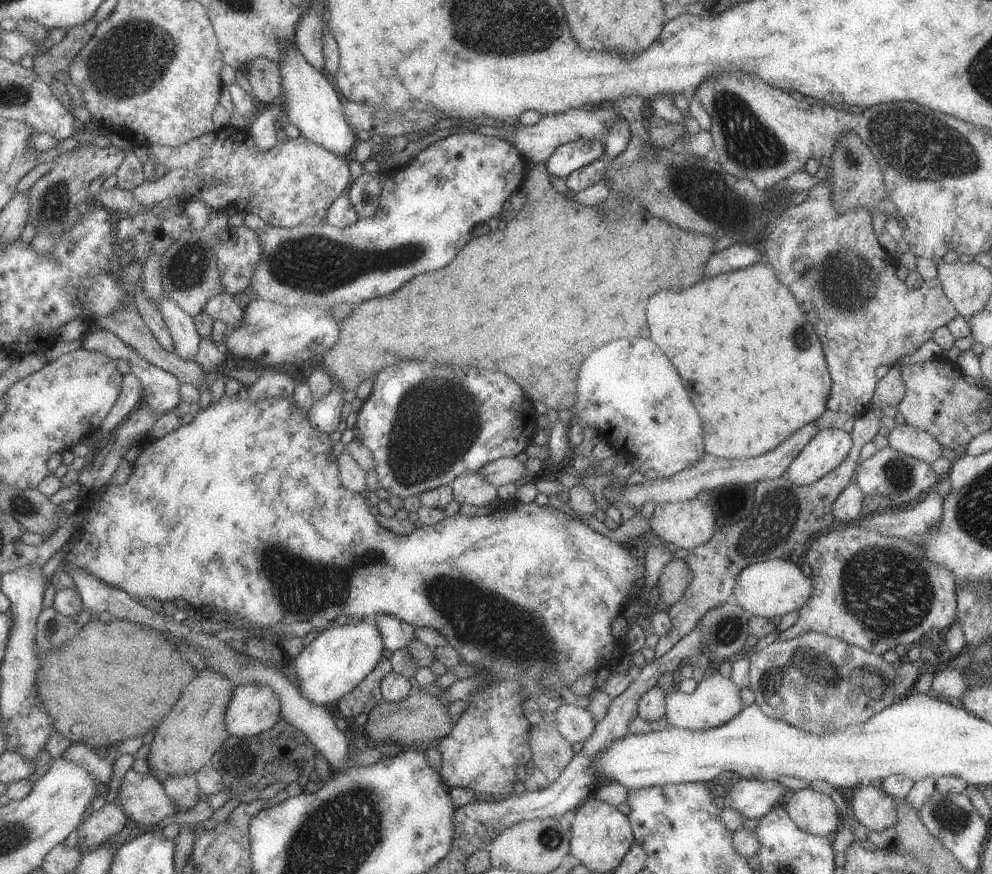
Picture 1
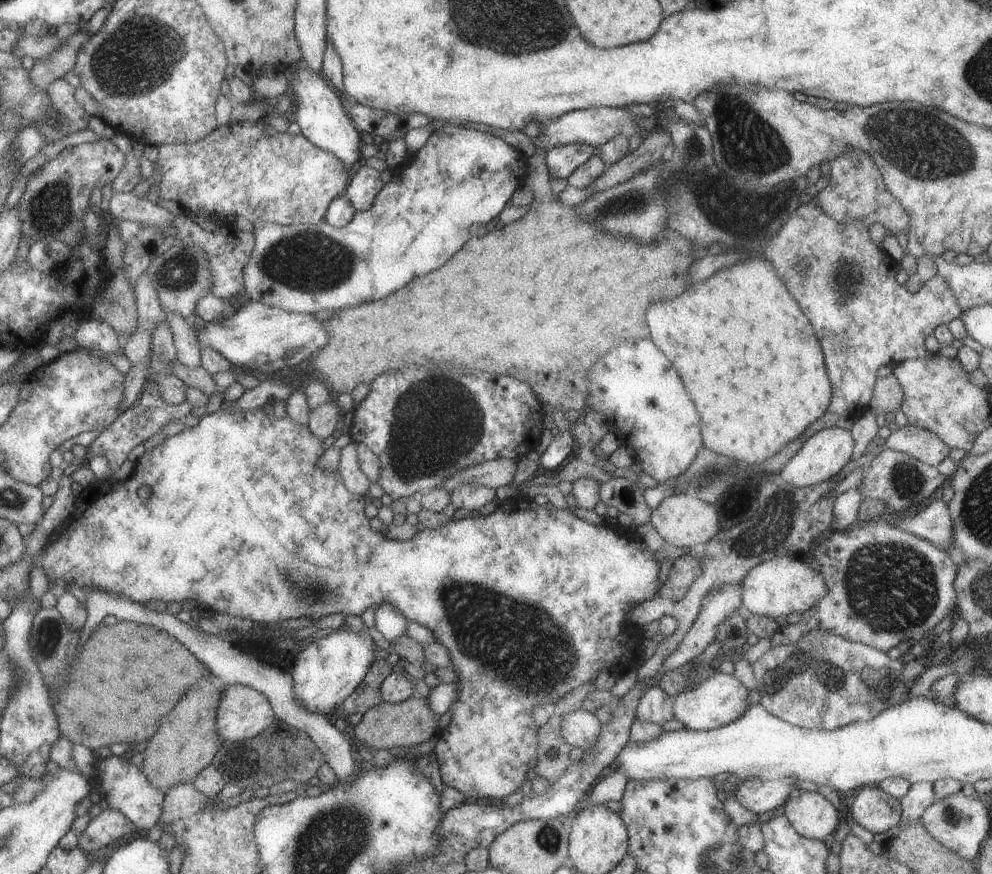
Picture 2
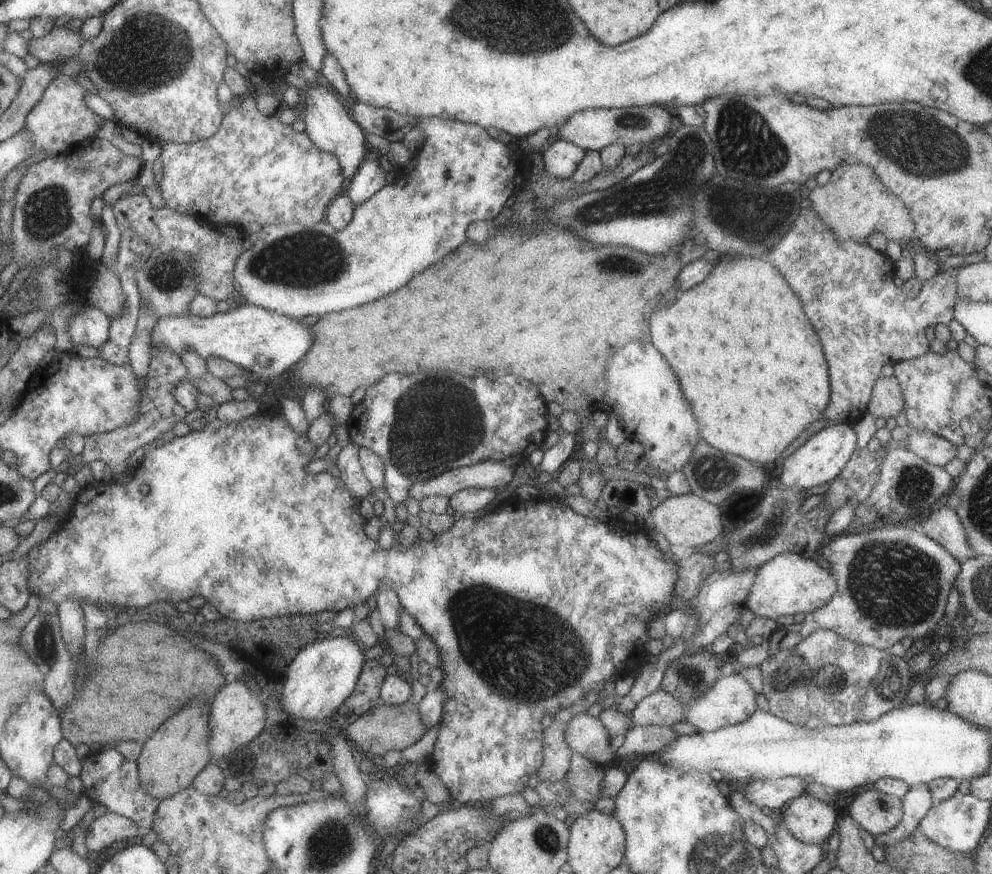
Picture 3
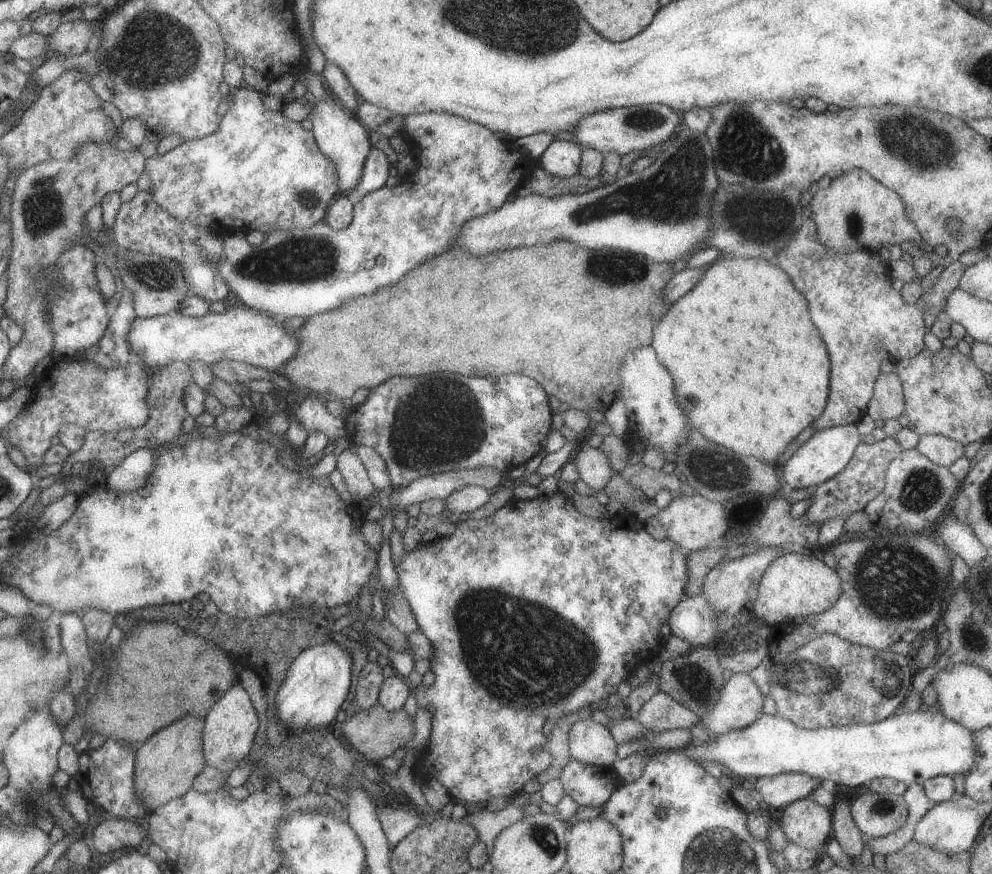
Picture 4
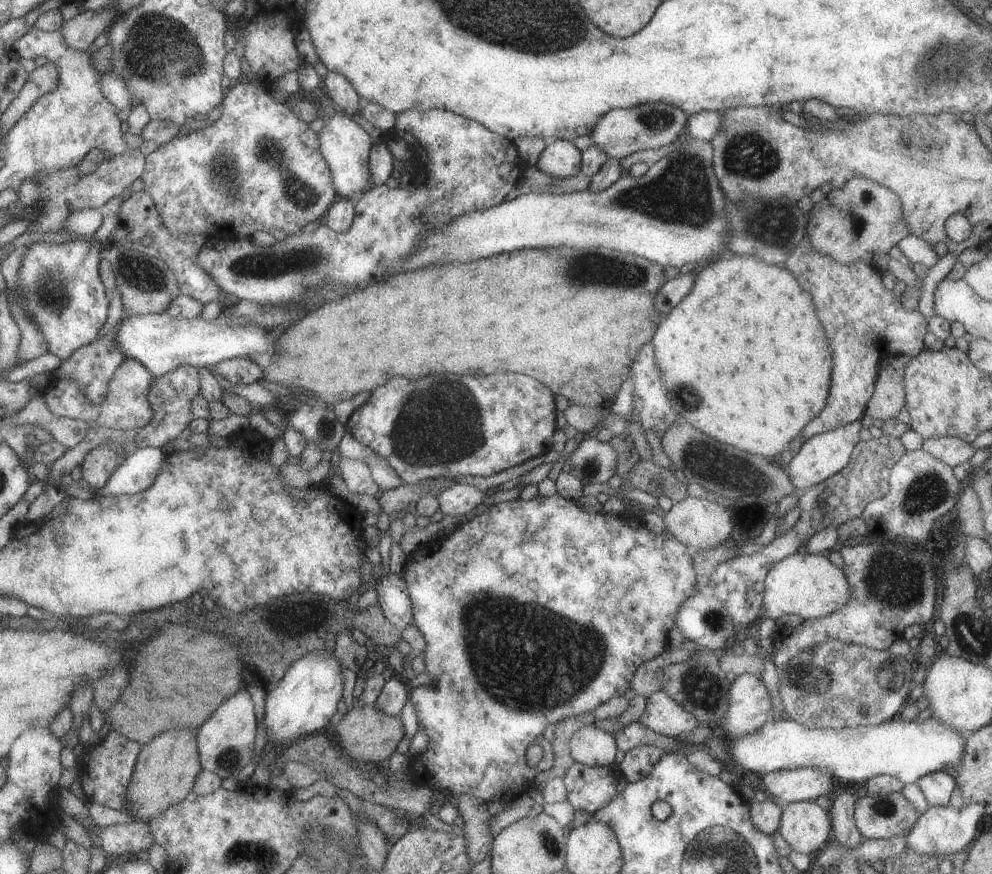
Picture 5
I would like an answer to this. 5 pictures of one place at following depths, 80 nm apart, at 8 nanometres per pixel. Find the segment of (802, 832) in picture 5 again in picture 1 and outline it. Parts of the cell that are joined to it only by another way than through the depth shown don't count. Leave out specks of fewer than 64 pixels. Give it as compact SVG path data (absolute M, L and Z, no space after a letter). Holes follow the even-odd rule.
M812 788L789 792L783 807L799 830L813 836L830 838L839 822L831 797Z

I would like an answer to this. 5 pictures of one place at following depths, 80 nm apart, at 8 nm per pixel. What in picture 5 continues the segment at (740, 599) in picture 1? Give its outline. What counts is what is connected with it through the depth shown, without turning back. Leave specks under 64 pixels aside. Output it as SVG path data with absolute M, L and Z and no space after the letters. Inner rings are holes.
M800 551L782 558L767 571L762 605L765 618L773 621L790 614L816 619L839 610L847 604L850 596L850 585L842 568L833 565L823 554L810 555Z

